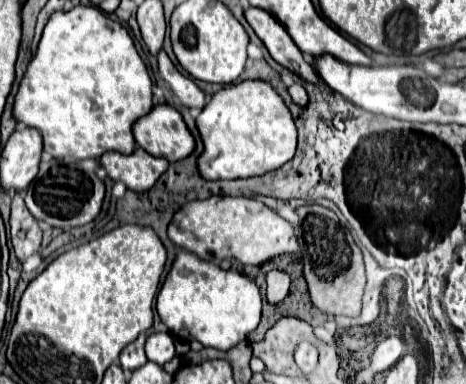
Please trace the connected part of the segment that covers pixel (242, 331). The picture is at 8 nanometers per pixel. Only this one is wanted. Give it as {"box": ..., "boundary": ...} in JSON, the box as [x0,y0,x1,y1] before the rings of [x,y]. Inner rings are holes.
{"box":[156,250,262,350],"boundary":[[[180,250],[172,270],[156,296],[156,310],[160,320],[168,326],[176,340],[198,340],[216,350],[230,350],[242,342],[260,322],[262,298],[258,286],[236,270],[222,270],[220,266],[200,260],[188,250]]]}

